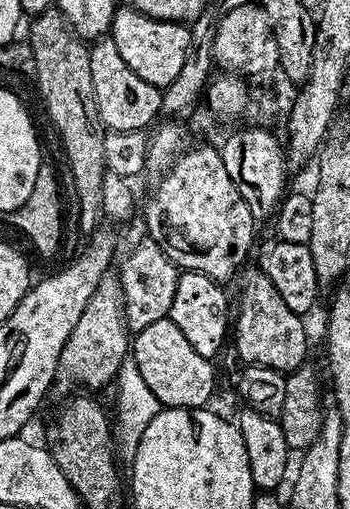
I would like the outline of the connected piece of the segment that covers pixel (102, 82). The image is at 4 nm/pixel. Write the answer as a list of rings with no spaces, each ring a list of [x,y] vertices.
[[[109,36],[95,41],[90,46],[90,63],[92,92],[96,92],[96,108],[107,131],[132,132],[150,128],[154,117],[162,114],[163,91],[148,84],[148,80],[140,80],[140,76],[136,76],[136,72],[128,68],[128,64],[120,57],[116,44]]]

